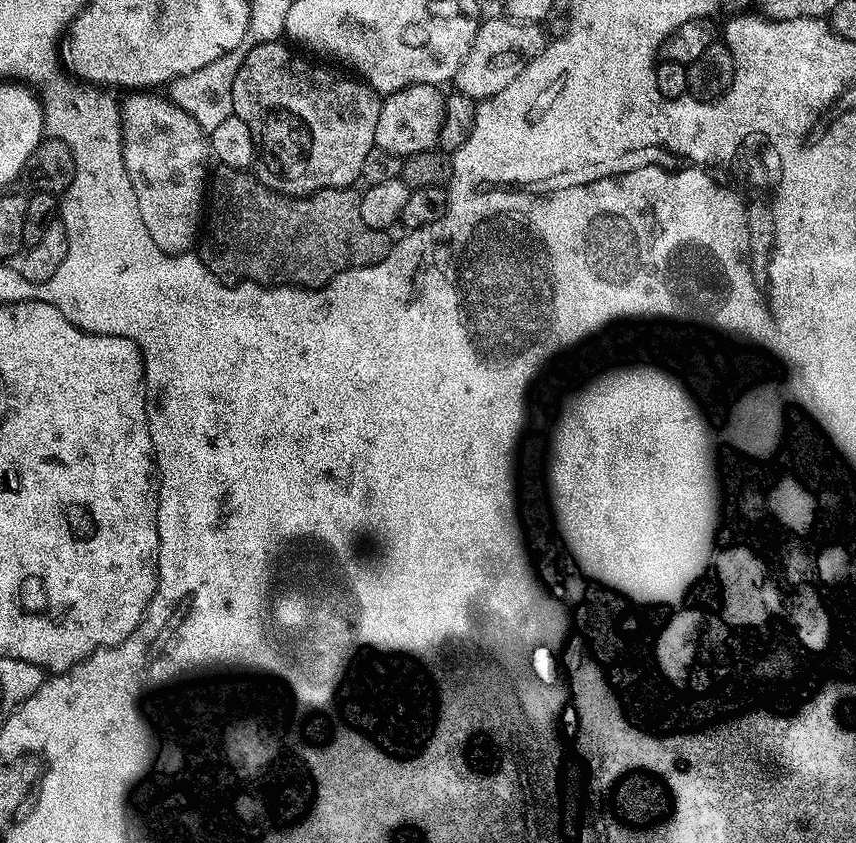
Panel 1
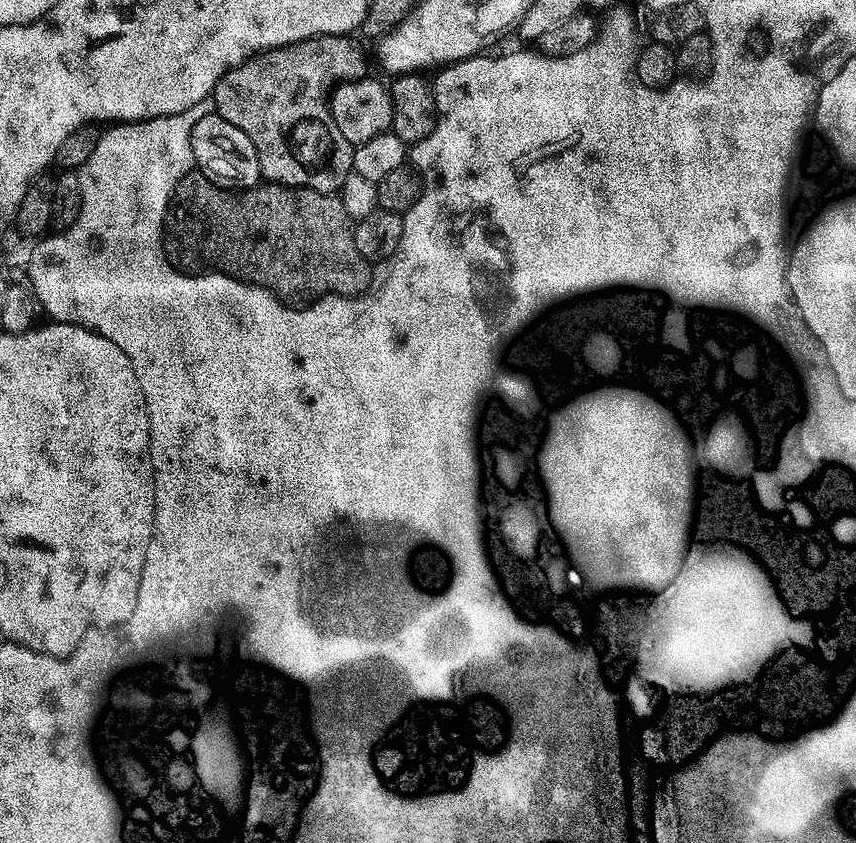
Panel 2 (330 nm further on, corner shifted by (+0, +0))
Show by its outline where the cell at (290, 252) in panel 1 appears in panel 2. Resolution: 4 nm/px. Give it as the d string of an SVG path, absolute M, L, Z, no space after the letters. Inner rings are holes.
M193 170L186 173L173 190L163 227L162 239L168 261L181 272L219 274L229 280L241 280L243 284L279 296L288 306L307 306L323 296L362 296L368 291L374 275L373 265L354 242L354 221L346 214L346 206L342 206L336 194L271 182L232 191L213 184L203 172Z

